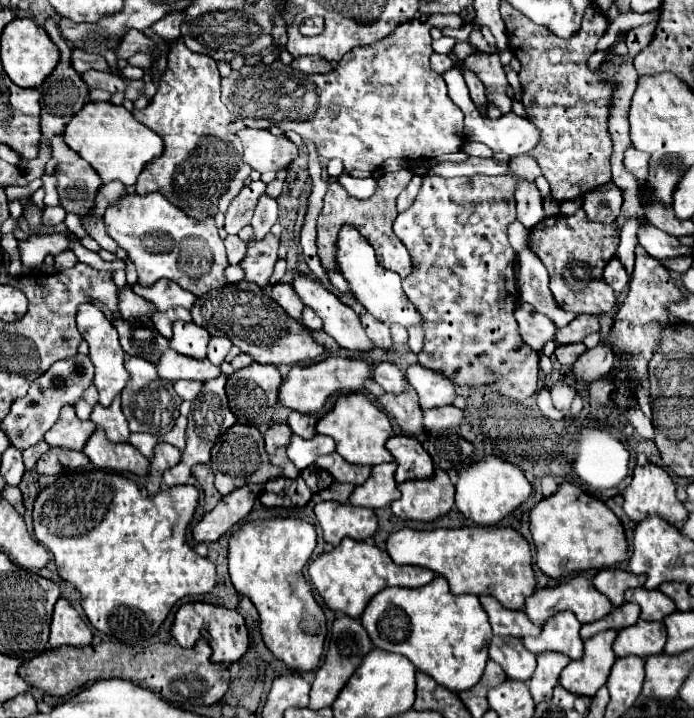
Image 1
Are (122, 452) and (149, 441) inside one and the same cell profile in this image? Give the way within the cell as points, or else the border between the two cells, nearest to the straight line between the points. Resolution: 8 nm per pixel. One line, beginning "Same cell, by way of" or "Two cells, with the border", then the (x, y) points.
Two cells, with the border (129, 442), (133, 447), (135, 447), (135, 449), (137, 449), (137, 451), (140, 451), (145, 457), (147, 457), (147, 459), (150, 460)

